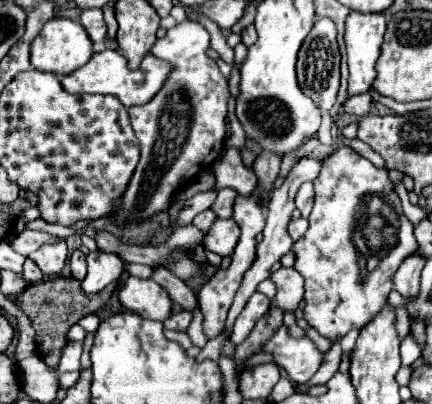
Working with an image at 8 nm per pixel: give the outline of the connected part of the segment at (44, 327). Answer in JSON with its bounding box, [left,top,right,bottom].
[24,276,118,368]

